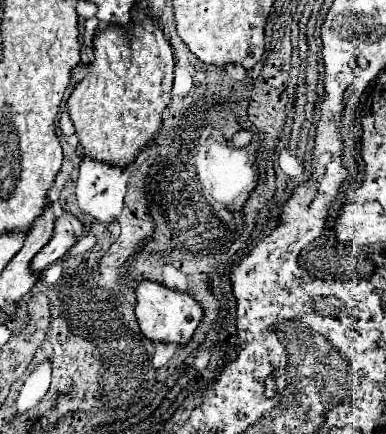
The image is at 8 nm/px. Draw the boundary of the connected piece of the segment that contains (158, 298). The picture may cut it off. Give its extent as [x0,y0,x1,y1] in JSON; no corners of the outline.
[136,280,202,344]

